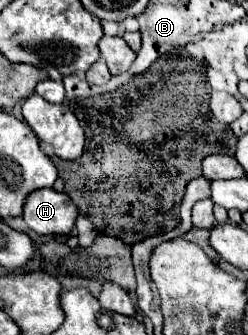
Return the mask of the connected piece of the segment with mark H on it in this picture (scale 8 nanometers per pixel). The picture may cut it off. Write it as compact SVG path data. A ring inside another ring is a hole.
M37 189L25 199L23 221L41 235L69 235L75 227L79 211L65 193L53 189Z

